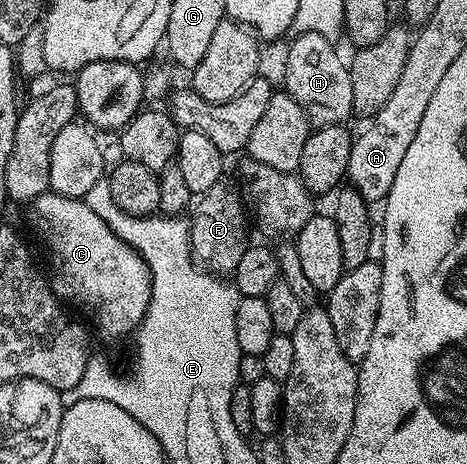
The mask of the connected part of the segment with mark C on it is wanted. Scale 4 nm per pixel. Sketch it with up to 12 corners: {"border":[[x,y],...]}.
{"border":[[48,191],[29,220],[57,299],[107,339],[147,314],[153,276],[84,199]]}

